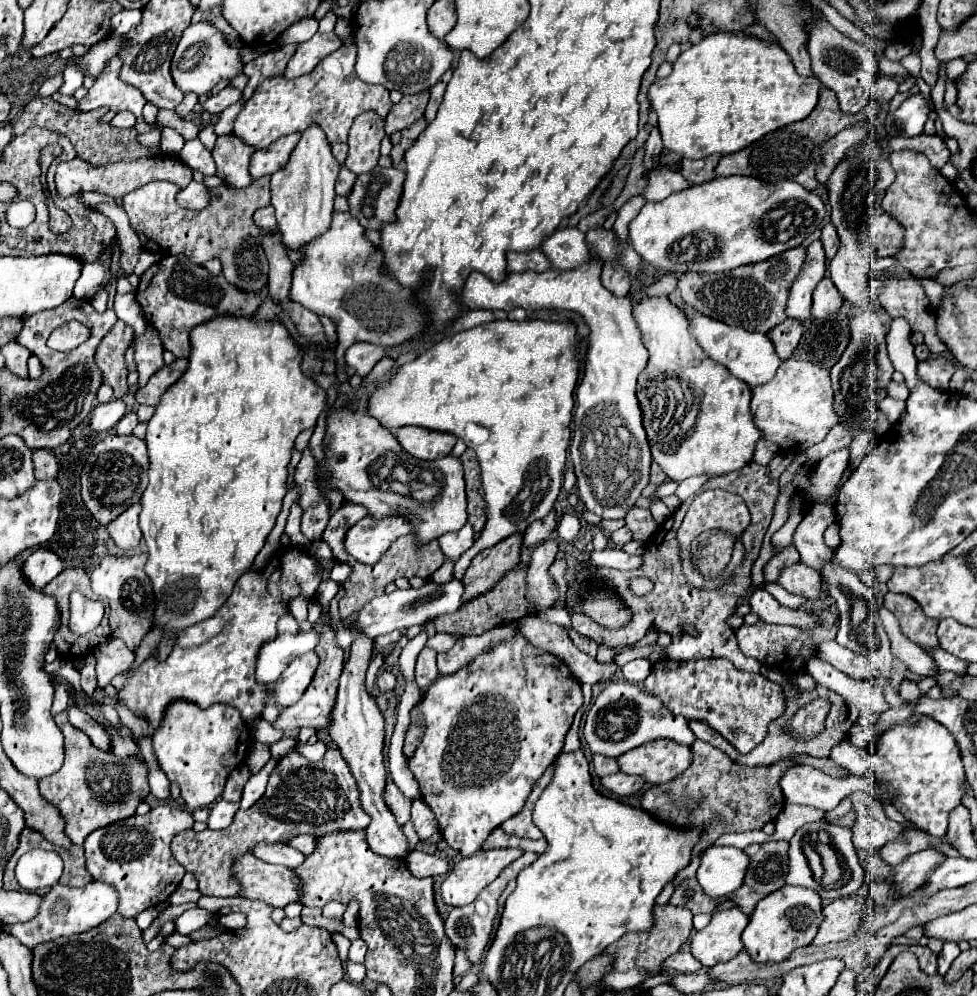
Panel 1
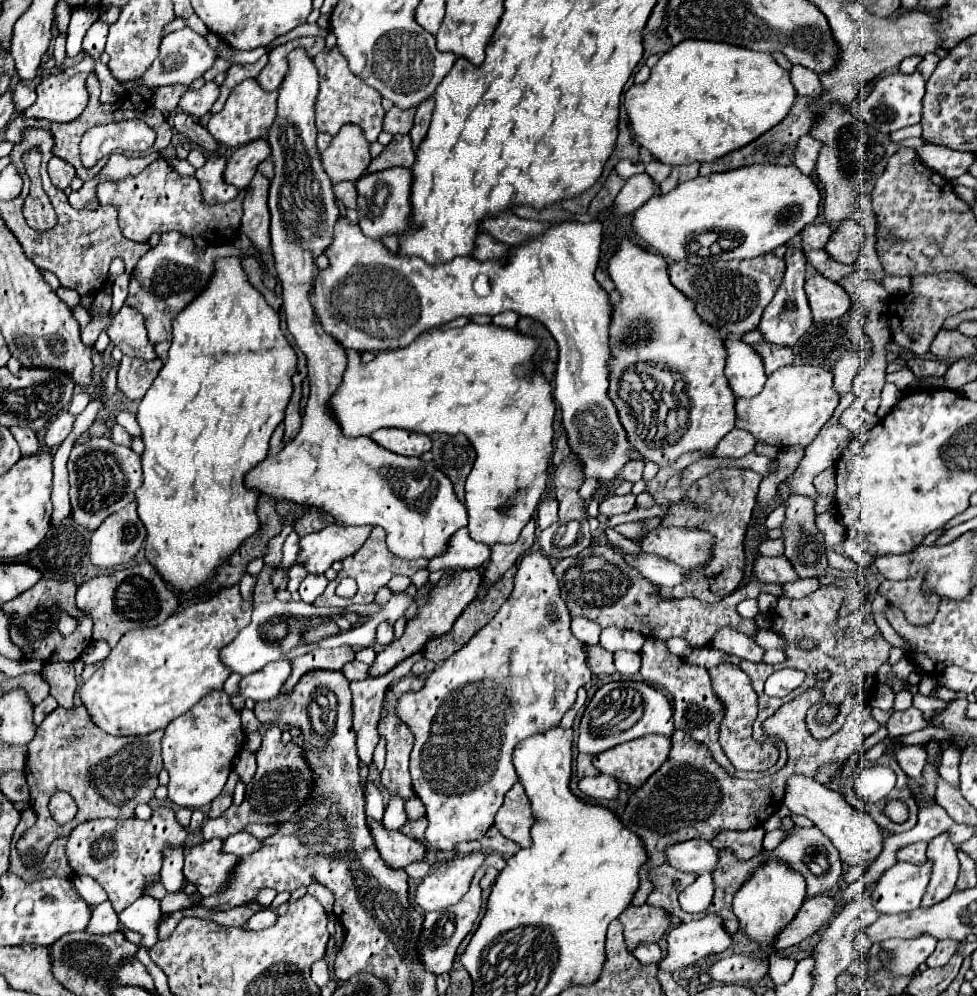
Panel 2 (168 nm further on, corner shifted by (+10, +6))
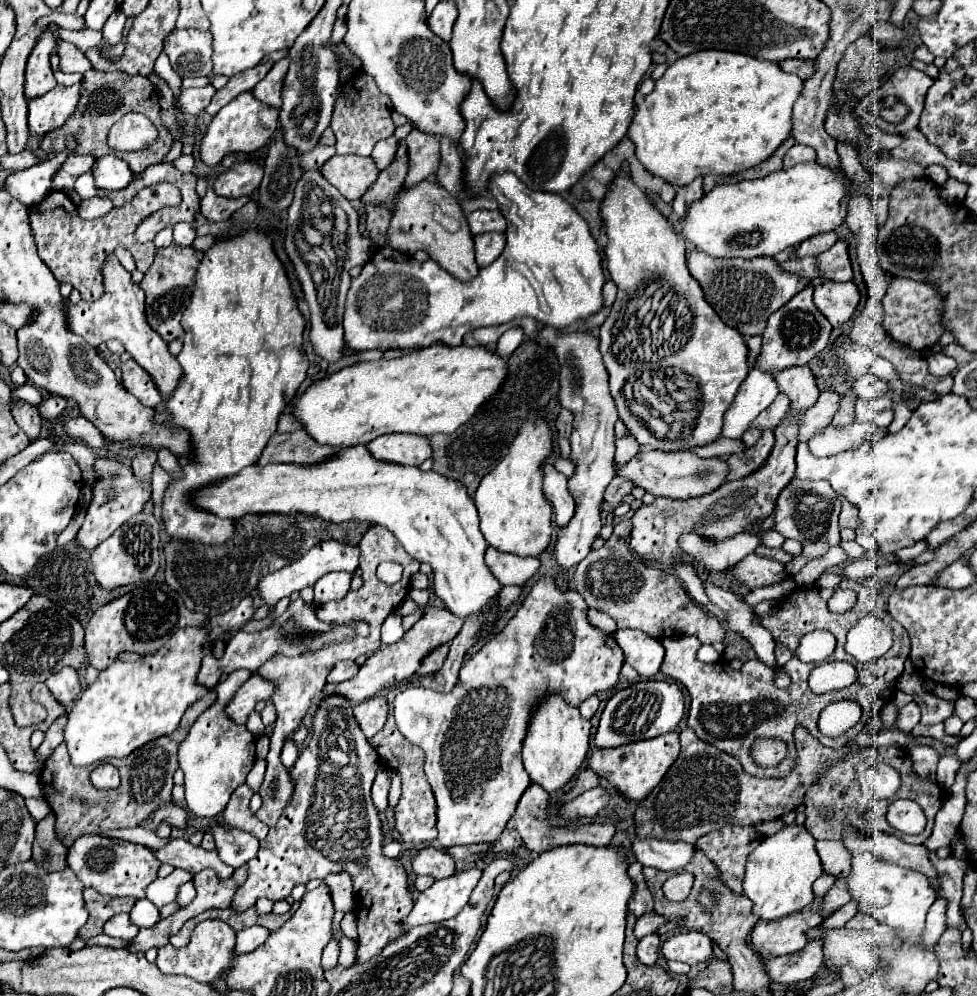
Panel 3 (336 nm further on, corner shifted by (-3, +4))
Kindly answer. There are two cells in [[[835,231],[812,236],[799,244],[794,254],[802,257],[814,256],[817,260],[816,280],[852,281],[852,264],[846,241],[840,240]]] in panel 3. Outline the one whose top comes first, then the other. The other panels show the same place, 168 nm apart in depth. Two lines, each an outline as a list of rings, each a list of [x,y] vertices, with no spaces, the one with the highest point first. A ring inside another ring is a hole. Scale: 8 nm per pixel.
[[[832,231],[812,236],[812,238],[808,238],[808,240],[800,243],[794,254],[800,258],[807,256],[815,257],[817,254],[826,252],[826,250],[829,250],[836,244],[836,241],[839,240],[836,235],[835,231]]]
[[[837,240],[836,244],[826,252],[817,254],[816,280],[848,282],[852,281],[852,264],[849,257],[849,249],[846,241]]]

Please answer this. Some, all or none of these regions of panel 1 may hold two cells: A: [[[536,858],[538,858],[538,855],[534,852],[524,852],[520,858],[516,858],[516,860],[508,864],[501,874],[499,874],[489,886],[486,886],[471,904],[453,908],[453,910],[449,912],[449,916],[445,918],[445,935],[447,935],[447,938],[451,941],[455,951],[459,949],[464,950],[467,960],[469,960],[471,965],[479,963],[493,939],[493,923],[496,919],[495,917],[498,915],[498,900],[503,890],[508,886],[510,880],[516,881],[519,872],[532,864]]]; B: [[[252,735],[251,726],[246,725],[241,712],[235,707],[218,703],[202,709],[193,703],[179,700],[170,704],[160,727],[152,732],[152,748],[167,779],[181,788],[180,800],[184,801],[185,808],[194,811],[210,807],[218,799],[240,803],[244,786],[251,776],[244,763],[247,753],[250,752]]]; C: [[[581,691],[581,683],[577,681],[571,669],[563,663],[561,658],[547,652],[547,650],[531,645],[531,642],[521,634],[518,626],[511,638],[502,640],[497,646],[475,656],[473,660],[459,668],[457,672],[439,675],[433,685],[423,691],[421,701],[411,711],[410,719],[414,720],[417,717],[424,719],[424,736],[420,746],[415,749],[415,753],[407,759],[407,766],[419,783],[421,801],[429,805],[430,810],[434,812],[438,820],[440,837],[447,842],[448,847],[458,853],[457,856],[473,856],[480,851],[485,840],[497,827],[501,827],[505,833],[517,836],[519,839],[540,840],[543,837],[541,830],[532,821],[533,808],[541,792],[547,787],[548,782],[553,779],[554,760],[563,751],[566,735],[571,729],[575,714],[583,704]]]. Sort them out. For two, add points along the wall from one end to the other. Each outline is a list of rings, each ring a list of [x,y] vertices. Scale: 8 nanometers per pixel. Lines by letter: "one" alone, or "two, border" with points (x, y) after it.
A: one
B: two, border (243, 765), (239, 765), (228, 776), (222, 793), (219, 796), (220, 798)
C: two, border (553, 765), (532, 784), (522, 808), (509, 817), (501, 826)

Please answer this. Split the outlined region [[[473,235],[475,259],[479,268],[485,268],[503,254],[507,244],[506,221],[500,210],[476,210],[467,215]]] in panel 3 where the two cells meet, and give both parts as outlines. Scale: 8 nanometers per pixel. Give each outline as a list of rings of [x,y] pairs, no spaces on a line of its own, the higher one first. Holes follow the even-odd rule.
[[[476,210],[467,215],[467,222],[473,236],[486,232],[506,231],[506,221],[500,210]]]
[[[486,232],[473,236],[475,259],[479,268],[485,268],[503,254],[507,244],[505,233]]]

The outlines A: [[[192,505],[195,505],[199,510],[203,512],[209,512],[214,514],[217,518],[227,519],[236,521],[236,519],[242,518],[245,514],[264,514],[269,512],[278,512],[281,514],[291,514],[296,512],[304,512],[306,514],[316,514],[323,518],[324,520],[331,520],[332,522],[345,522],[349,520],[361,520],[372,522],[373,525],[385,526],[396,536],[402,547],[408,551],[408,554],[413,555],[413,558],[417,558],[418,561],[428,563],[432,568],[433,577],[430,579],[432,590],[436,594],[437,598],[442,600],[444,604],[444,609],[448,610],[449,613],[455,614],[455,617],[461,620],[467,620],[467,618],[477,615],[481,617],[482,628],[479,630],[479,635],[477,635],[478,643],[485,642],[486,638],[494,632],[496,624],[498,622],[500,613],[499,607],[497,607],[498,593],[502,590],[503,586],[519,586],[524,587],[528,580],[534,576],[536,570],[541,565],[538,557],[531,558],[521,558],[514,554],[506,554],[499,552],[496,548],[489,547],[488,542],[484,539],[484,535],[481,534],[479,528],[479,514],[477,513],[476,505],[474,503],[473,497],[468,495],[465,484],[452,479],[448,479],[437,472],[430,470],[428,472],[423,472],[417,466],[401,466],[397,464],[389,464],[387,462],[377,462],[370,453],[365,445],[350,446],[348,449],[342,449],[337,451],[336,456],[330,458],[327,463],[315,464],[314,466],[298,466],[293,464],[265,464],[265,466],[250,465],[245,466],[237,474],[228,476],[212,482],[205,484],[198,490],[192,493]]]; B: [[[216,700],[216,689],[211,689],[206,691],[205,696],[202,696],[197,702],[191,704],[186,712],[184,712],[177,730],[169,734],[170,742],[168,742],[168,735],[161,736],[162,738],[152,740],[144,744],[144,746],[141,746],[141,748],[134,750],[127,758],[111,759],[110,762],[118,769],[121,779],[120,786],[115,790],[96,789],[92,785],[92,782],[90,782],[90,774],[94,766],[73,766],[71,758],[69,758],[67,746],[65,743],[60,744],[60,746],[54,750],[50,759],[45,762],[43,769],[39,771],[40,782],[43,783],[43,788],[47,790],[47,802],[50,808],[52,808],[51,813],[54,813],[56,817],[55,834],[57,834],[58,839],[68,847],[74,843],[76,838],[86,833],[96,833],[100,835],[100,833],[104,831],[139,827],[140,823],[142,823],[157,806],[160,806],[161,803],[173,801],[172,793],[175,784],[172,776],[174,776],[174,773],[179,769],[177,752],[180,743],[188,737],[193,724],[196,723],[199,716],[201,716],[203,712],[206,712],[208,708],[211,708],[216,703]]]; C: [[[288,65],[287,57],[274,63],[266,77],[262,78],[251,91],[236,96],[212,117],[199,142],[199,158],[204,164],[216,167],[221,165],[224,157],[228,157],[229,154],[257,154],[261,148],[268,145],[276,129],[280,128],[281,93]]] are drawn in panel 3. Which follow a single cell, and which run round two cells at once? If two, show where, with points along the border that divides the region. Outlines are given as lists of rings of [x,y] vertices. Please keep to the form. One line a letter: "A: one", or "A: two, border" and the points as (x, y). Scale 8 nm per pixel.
A: two, border (488, 546), (484, 554), (484, 560), (491, 573), (503, 585)
B: one
C: two, border (251, 91), (254, 97), (278, 109)

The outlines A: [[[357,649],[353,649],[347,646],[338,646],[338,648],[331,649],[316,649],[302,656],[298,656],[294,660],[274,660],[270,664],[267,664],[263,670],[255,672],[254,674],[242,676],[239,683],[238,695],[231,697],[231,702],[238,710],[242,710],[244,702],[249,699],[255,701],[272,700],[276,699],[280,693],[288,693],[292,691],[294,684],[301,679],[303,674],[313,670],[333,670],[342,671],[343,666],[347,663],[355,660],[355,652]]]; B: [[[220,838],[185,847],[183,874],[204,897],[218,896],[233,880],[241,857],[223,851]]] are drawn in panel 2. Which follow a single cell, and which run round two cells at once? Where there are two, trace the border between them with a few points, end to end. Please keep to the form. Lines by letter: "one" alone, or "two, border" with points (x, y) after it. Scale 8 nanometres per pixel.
A: two, border (291, 661), (291, 674), (282, 686), (282, 692)
B: one

